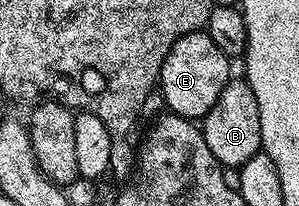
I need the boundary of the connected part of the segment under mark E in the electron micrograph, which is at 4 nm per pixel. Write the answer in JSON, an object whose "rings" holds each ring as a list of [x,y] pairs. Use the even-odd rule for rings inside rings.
{"rings":[[[198,31],[183,35],[167,51],[167,59],[163,59],[161,80],[159,82],[159,97],[165,100],[164,108],[180,117],[203,119],[211,107],[215,107],[215,99],[223,91],[223,87],[231,80],[229,73],[231,59],[215,47],[215,42],[208,33]]]}

